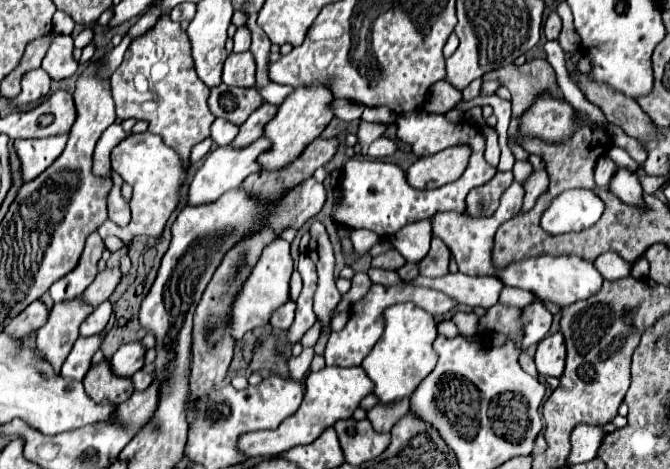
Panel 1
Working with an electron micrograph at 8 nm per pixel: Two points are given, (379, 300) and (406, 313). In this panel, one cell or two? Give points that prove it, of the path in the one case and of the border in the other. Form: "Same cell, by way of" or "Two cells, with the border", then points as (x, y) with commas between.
Two cells, with the border (361, 366), (364, 358), (373, 350), (376, 342), (380, 340), (384, 333), (385, 311), (389, 307), (411, 302), (432, 314), (438, 320)

